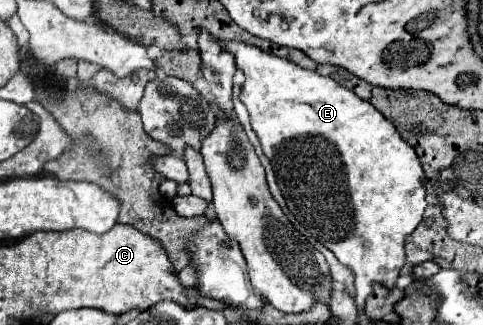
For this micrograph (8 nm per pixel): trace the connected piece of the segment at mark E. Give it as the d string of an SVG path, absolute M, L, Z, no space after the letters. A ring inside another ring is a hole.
M229 41L225 47L235 55L237 67L245 73L241 101L249 111L251 127L261 141L263 153L273 165L277 185L283 191L289 211L311 231L317 241L321 241L343 265L353 271L357 307L365 305L373 283L393 289L405 265L405 239L421 223L427 207L423 187L425 173L415 149L401 139L393 123L387 121L381 111L357 97L353 91L335 83L331 77L307 71L287 59L239 41Z

